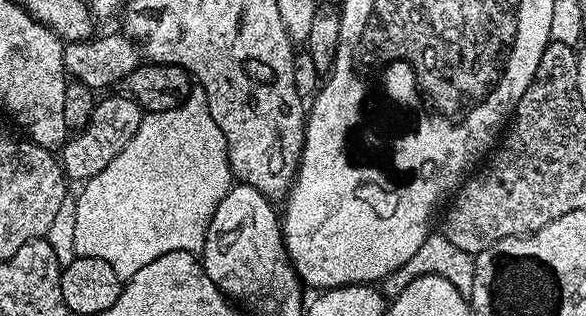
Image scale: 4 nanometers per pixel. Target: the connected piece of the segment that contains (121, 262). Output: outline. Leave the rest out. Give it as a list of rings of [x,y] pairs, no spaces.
[[[194,88],[175,109],[158,114],[146,113],[142,117],[139,132],[131,136],[127,148],[123,148],[123,152],[119,152],[119,156],[115,156],[115,160],[111,160],[111,164],[99,172],[99,176],[90,178],[80,187],[77,206],[72,197],[67,196],[63,200],[51,223],[47,240],[61,267],[71,264],[71,260],[77,257],[95,256],[95,260],[107,260],[117,275],[127,280],[135,276],[139,268],[147,268],[151,260],[159,260],[159,256],[167,252],[202,250],[211,216],[215,216],[219,200],[227,196],[234,182],[223,132],[219,132],[219,124],[211,120],[205,91]]]

